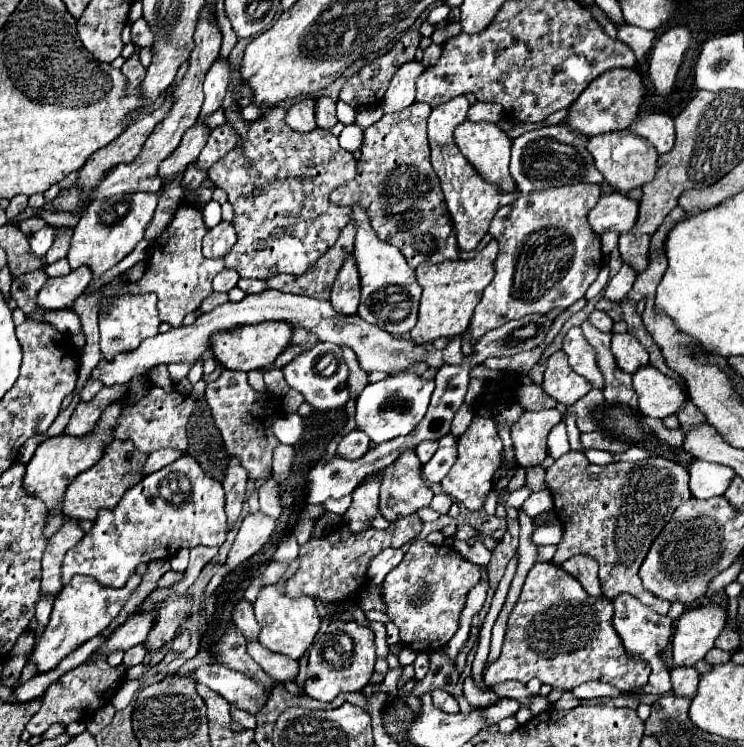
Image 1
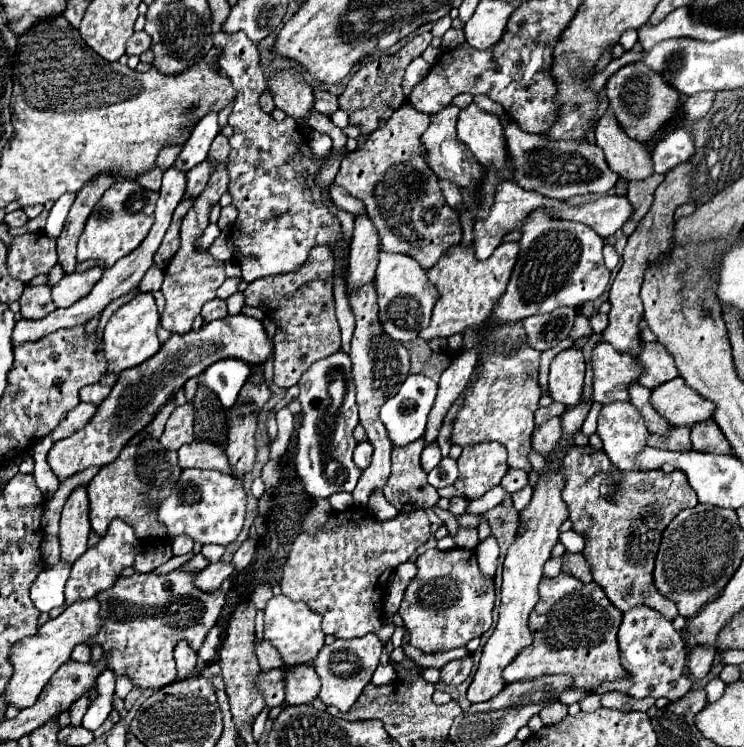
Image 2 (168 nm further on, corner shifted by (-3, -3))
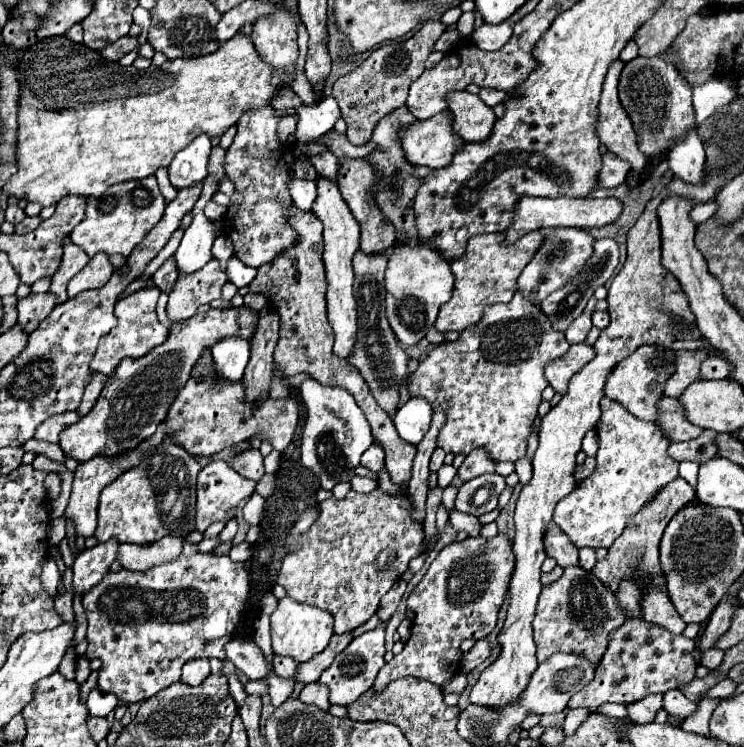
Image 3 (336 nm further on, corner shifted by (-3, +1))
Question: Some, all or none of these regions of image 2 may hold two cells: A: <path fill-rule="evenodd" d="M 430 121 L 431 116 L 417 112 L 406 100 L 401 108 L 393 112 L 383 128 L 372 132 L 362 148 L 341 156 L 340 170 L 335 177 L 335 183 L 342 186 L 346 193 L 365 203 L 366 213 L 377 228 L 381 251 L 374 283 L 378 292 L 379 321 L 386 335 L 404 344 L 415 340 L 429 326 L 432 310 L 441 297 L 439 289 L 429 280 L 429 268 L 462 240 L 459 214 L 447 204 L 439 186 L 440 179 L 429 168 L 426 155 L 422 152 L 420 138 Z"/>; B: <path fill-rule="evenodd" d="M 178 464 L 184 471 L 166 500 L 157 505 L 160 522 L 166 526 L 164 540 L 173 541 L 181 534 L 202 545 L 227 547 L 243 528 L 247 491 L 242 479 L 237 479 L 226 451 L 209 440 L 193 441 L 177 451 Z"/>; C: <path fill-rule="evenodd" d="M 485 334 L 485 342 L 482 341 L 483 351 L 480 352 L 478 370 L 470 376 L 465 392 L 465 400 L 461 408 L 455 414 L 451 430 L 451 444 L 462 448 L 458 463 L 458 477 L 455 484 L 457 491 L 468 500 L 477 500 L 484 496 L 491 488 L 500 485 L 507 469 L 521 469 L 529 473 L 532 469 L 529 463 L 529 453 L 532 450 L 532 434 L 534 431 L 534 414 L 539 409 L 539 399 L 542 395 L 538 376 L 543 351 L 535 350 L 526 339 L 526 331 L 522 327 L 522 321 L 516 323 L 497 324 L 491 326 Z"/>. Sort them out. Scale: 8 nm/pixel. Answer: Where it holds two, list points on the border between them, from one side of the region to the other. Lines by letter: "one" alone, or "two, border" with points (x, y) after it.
A: two, border (381, 251), (406, 253), (428, 270)
B: two, border (184, 469), (214, 468), (233, 475)
C: two, border (462, 449), (466, 445), (474, 443), (496, 441), (505, 449), (505, 460), (508, 468)

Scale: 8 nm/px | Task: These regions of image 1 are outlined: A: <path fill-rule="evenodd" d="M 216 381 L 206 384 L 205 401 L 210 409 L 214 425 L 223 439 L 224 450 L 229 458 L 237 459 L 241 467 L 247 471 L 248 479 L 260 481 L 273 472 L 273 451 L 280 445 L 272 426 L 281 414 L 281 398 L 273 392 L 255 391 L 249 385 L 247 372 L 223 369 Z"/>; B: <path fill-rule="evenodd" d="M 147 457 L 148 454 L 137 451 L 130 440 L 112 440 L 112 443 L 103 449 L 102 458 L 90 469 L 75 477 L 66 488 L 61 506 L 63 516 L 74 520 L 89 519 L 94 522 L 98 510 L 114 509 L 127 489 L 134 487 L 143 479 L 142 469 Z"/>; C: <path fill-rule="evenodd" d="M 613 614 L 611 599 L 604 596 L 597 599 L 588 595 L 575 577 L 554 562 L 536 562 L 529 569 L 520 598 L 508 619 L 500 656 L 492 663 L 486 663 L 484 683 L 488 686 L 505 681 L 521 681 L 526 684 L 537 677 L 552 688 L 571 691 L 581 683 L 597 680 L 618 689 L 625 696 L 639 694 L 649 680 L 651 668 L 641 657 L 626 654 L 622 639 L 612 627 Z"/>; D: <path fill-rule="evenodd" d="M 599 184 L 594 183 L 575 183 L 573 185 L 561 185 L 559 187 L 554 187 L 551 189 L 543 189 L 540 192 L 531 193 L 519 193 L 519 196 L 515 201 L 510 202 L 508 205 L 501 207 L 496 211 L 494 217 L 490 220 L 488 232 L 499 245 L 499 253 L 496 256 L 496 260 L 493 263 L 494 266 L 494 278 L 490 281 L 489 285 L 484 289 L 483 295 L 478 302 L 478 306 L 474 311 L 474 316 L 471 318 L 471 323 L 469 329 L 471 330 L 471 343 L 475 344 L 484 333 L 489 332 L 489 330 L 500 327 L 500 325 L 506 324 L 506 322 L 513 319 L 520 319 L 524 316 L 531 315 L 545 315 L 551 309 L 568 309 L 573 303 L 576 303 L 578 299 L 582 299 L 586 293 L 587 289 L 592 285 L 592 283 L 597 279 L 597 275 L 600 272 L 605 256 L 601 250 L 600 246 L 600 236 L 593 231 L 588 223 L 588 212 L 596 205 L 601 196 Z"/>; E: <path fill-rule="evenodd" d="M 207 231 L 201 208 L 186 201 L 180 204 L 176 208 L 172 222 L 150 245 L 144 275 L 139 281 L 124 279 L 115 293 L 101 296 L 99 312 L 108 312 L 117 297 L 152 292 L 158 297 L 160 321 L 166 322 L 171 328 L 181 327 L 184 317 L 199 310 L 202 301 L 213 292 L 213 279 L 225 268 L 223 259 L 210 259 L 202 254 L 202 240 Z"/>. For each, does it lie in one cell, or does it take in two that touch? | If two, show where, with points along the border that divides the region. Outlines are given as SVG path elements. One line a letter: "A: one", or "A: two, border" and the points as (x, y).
A: one
B: one
C: one
D: one
E: one

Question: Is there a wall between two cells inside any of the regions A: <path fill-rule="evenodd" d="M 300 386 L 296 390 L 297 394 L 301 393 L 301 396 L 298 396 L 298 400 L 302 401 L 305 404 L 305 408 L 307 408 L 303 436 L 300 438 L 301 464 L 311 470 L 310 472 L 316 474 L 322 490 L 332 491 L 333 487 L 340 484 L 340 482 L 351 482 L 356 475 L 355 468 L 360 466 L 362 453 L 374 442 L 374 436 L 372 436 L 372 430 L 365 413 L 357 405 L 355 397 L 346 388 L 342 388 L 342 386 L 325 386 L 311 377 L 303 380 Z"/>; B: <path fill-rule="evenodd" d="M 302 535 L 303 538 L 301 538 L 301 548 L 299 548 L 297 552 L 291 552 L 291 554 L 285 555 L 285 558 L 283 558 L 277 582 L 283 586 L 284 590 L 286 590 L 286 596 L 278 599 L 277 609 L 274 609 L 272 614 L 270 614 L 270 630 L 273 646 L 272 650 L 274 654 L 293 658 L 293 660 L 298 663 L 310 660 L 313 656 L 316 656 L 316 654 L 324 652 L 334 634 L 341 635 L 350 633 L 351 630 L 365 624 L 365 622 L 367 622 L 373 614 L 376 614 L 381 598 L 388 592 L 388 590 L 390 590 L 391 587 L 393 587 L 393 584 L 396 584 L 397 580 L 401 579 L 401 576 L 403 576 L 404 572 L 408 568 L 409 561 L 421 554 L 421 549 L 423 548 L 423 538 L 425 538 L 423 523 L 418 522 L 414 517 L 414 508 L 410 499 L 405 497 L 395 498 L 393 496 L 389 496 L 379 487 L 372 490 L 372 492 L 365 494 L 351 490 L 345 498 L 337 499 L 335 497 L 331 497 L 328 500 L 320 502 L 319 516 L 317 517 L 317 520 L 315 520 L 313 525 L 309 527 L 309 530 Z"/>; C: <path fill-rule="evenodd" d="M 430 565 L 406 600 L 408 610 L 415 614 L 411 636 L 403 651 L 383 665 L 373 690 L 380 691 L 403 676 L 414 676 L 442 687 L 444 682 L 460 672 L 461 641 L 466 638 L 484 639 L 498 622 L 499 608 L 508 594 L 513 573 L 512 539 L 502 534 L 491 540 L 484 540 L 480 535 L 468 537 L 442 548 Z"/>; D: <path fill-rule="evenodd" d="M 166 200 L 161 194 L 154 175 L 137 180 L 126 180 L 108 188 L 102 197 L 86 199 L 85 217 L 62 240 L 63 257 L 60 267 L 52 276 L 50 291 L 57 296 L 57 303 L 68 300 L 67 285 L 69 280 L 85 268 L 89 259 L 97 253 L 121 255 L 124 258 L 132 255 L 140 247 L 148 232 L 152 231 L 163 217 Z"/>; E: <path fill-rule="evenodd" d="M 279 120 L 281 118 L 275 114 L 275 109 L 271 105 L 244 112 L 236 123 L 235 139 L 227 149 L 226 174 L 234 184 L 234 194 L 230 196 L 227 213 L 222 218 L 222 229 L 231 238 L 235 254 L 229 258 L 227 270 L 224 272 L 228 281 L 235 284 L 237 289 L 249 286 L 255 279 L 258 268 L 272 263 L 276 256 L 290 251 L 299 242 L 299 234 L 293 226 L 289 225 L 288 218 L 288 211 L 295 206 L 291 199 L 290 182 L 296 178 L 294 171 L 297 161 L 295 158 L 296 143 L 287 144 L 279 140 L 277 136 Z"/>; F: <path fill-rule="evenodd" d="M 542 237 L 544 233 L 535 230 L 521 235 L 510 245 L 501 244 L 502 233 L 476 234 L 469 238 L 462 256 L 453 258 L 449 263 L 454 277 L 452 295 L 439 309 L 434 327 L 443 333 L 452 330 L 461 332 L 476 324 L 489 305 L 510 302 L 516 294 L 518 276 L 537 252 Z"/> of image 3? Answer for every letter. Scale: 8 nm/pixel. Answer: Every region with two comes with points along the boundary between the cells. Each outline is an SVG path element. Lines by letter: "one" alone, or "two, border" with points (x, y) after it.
A: one
B: two, border (286, 595), (298, 601), (313, 603), (326, 609), (333, 619), (334, 633)
C: one
D: two, border (70, 235), (69, 238), (90, 258)
E: two, border (234, 255), (245, 263), (256, 269)
F: one

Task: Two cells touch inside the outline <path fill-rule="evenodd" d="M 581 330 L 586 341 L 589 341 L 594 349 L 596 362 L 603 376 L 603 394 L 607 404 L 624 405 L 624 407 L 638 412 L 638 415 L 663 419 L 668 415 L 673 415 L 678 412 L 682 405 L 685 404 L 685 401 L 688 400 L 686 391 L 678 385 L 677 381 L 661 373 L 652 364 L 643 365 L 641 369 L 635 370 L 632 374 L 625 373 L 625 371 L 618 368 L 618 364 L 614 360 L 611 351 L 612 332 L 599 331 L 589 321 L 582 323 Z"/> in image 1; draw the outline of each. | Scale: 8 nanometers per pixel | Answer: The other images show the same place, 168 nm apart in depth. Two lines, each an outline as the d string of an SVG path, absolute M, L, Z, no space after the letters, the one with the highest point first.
M589 321L581 325L582 333L593 347L596 362L603 376L603 394L609 405L624 405L637 412L637 395L632 385L631 373L625 373L618 368L611 351L612 332L602 332L596 329Z
M652 364L635 370L632 385L637 395L638 415L663 419L679 411L688 400L686 391Z

